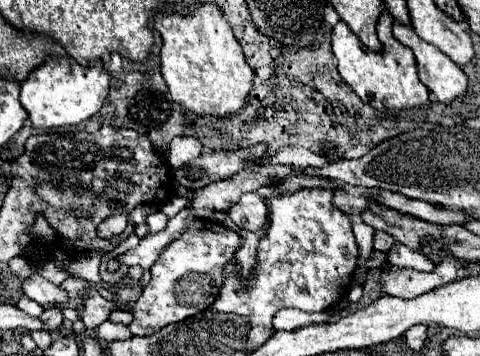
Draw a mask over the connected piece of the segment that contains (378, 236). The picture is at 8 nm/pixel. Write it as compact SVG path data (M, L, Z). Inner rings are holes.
M375 231L374 239L373 239L373 247L375 250L381 250L381 252L389 252L389 248L391 248L396 241L393 237L389 236L389 234L381 231Z

